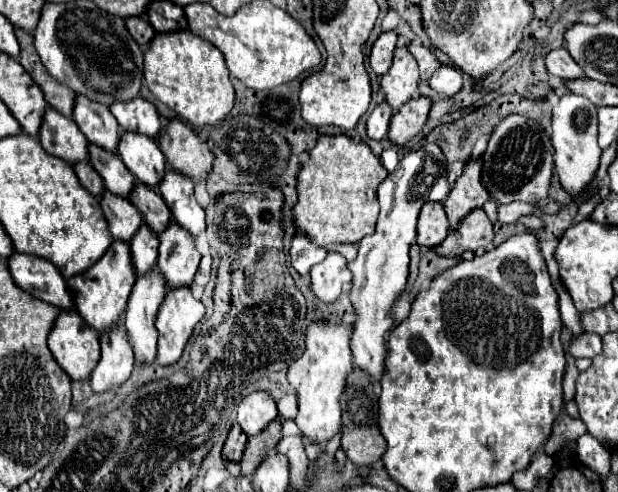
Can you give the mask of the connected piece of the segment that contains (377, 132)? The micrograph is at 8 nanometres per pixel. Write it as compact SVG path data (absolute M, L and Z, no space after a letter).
M383 101L381 105L377 105L367 119L367 135L371 139L383 139L387 135L387 125L391 115L393 115L393 109L389 103Z

